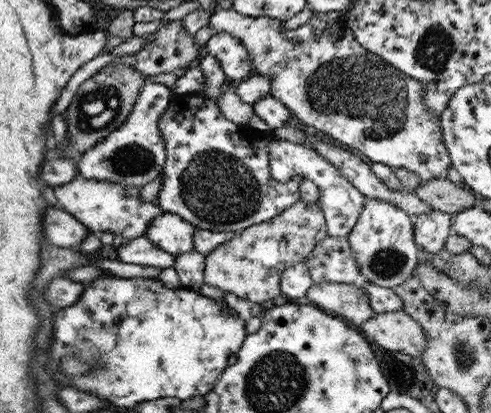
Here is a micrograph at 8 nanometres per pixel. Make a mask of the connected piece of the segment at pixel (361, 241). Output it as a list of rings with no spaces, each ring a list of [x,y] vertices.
[[[365,197],[356,223],[346,238],[360,279],[391,290],[392,287],[406,281],[412,275],[412,269],[417,265],[420,253],[413,240],[412,228],[412,217],[400,211],[398,207],[386,201]]]

